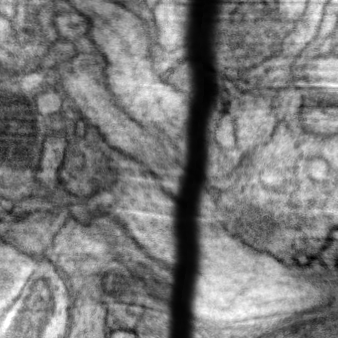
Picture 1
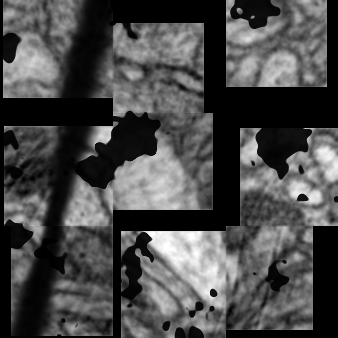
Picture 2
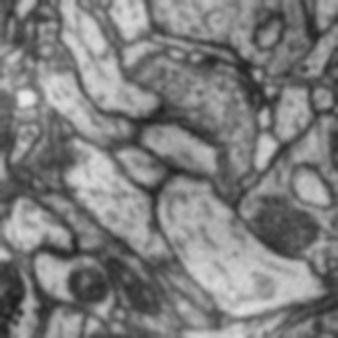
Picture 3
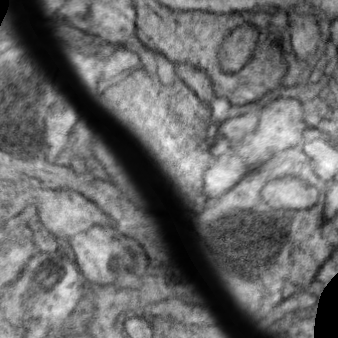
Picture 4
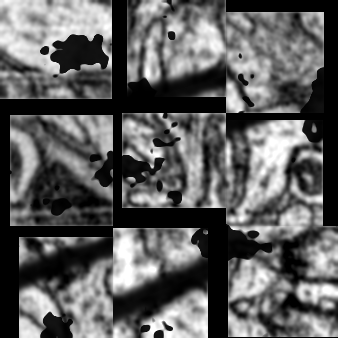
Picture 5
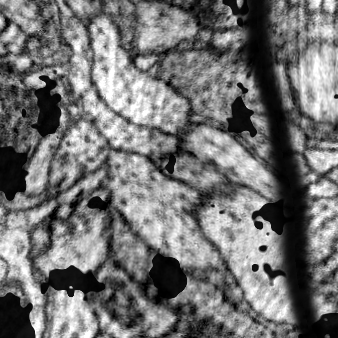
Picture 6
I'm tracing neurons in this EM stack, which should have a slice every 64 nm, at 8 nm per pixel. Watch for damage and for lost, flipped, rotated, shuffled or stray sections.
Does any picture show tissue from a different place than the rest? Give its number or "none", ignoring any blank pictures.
none

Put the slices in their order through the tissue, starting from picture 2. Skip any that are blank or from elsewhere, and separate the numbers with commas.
2, 4, 3, 1, 6, 5

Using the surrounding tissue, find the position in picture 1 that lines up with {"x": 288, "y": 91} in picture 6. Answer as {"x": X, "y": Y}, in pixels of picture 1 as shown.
{"x": 282, "y": 78}

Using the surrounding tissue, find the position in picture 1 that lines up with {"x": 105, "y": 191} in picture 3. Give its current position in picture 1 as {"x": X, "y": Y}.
{"x": 138, "y": 205}

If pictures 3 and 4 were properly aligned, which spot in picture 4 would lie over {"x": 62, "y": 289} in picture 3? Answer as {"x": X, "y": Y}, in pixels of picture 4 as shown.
{"x": 101, "y": 270}

